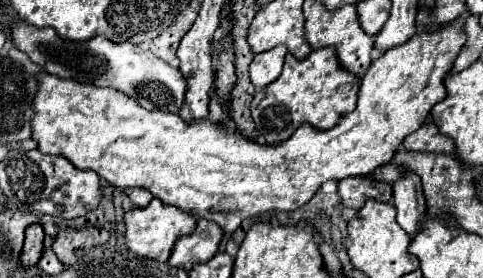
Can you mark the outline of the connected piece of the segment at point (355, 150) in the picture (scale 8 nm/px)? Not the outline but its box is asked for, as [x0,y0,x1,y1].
[32,20,466,238]

